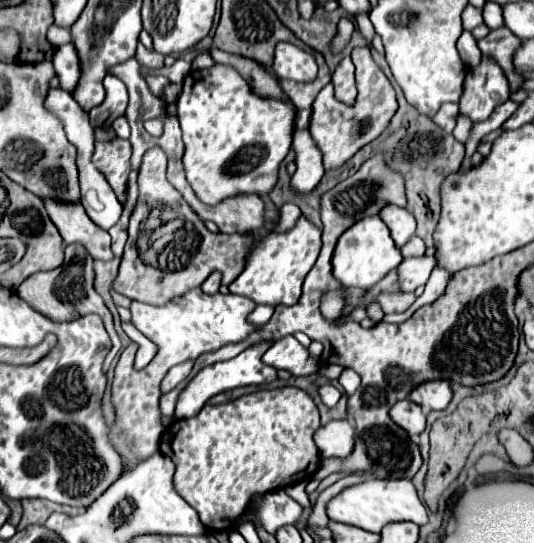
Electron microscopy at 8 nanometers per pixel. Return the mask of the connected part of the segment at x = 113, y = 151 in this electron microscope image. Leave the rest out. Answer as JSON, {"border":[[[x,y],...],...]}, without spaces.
{"border":[[[120,137],[108,141],[96,141],[92,153],[92,165],[108,179],[110,187],[114,189],[116,197],[122,203],[128,197],[126,187],[128,187],[130,155],[132,155],[132,145]]]}

